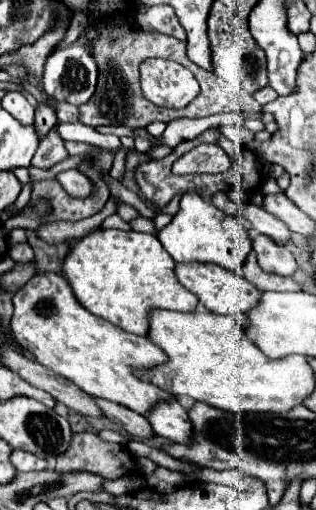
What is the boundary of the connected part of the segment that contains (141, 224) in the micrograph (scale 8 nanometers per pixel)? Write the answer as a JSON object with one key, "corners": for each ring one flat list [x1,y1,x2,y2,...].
{"corners":[[143,216,135,218,135,220,131,222,131,228,133,228,133,230,137,230,137,232,157,234,157,230,155,230,155,224,153,224,153,220,147,220,147,218,143,218]]}

